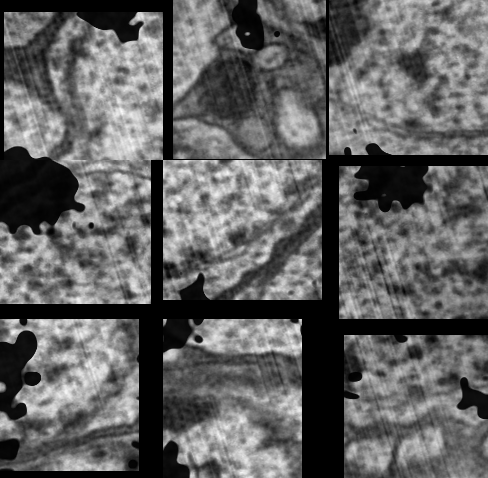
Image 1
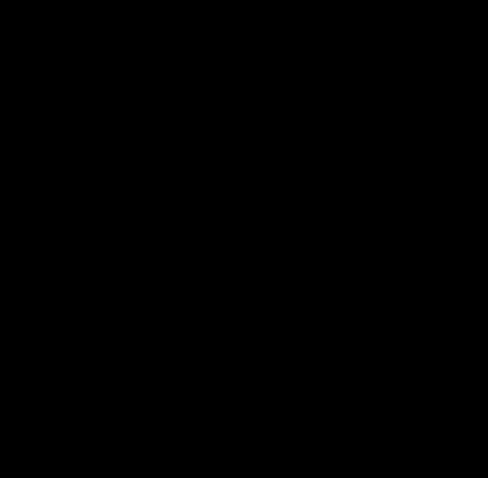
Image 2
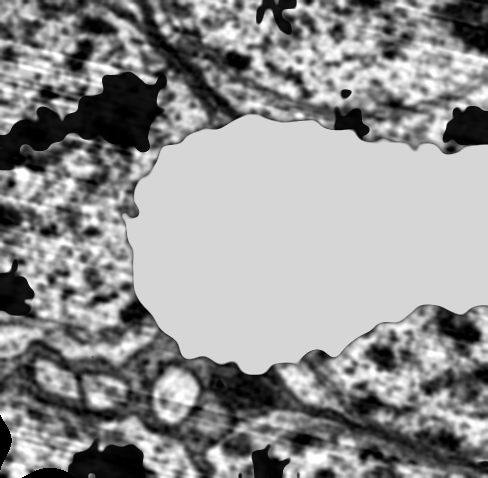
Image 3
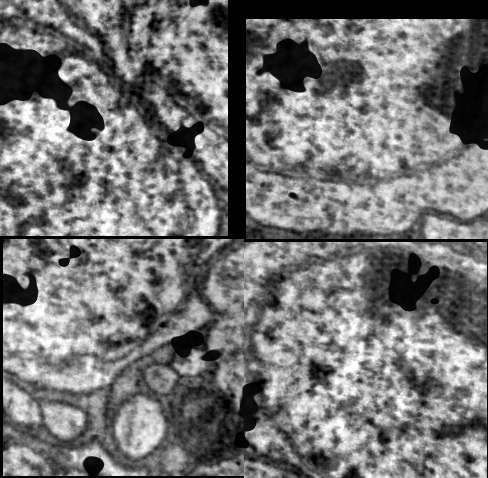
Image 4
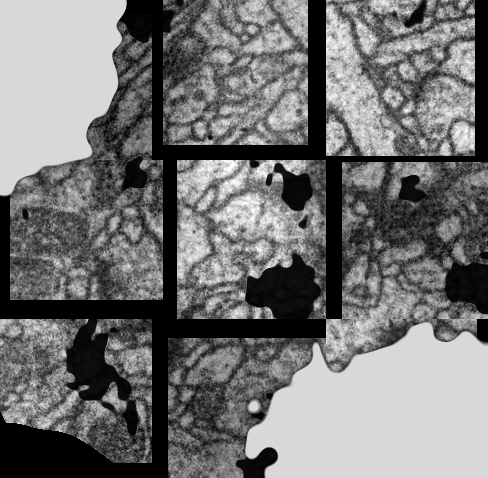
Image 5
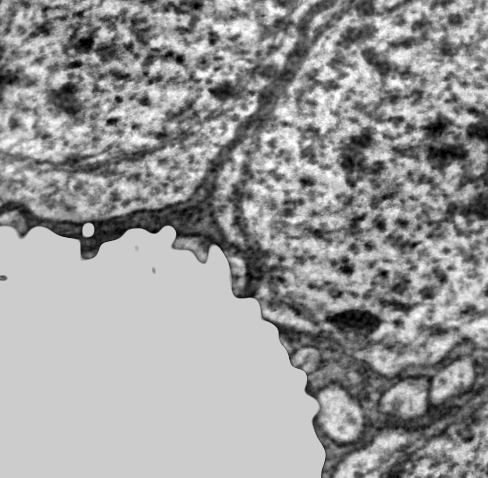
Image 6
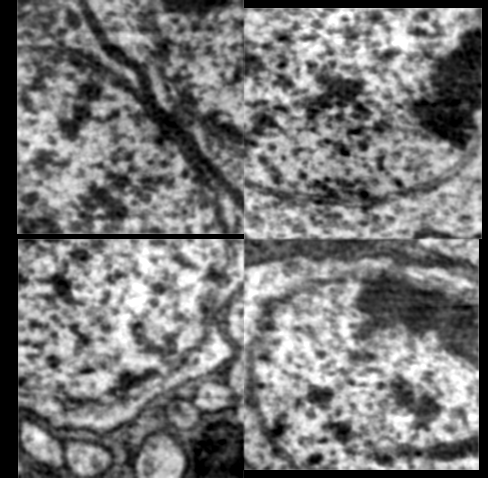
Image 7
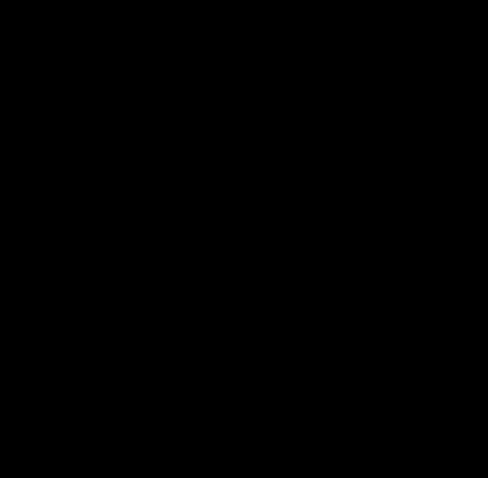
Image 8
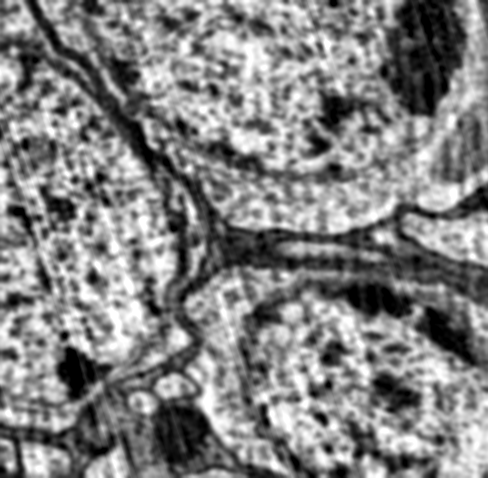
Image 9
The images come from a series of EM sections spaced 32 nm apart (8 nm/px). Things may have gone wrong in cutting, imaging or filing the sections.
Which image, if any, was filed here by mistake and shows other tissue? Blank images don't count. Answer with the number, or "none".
5

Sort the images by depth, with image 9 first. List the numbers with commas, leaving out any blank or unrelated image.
9, 1, 6, 3, 7, 4

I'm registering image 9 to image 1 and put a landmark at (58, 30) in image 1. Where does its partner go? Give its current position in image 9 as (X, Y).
(197, 207)

